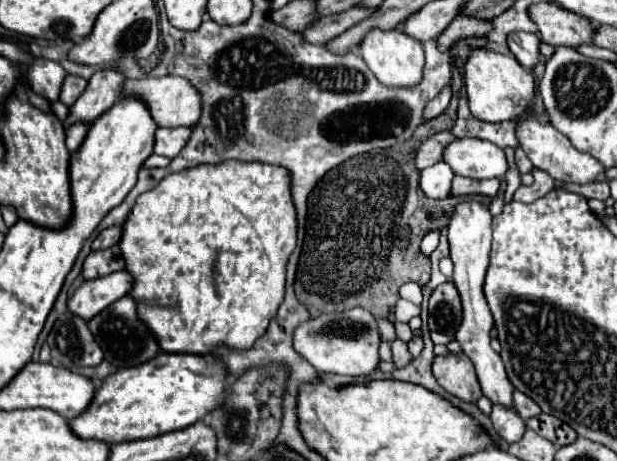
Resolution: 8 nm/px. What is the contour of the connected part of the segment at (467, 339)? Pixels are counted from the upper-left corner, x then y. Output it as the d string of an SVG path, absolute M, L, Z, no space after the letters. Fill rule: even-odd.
M462 202L456 206L456 212L448 224L450 258L454 262L452 280L460 292L462 308L464 308L462 324L456 330L456 340L460 342L464 354L474 364L484 396L488 396L494 404L512 406L514 386L510 384L508 376L506 376L500 354L496 354L490 346L490 330L494 328L494 318L492 318L492 312L488 310L488 302L484 298L484 274L486 274L488 262L490 262L490 236L492 236L490 222L492 222L492 216L486 206L482 206L480 202Z

